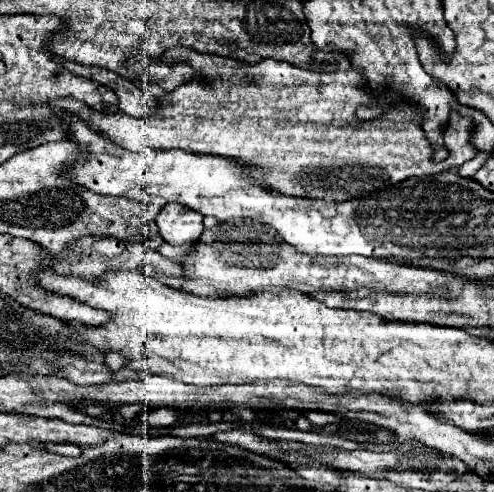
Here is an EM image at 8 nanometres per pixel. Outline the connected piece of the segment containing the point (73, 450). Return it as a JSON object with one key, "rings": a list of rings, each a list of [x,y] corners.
{"rings":[[[51,442],[51,446],[47,446],[47,450],[53,454],[61,454],[61,456],[79,456],[81,454],[81,448],[77,444],[67,444],[67,442],[65,444]]]}

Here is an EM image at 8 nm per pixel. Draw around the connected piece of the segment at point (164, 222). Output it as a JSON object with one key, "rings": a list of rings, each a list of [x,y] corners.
{"rings":[[[169,202],[155,218],[159,234],[167,244],[193,244],[203,234],[203,216],[195,210]]]}

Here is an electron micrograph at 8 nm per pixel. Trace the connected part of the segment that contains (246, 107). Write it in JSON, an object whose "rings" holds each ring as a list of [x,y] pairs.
{"rings":[[[169,48],[161,56],[163,62],[185,62],[189,64],[195,74],[189,80],[189,84],[183,84],[175,88],[173,92],[165,94],[163,98],[157,98],[159,112],[155,116],[127,116],[125,112],[115,114],[101,114],[97,110],[91,110],[87,104],[81,104],[77,100],[59,98],[49,102],[51,106],[71,112],[79,116],[83,122],[89,122],[95,132],[107,136],[111,142],[131,150],[131,152],[143,152],[147,150],[171,150],[181,148],[191,154],[215,154],[215,156],[227,156],[237,162],[241,162],[245,168],[249,168],[251,178],[265,188],[271,188],[279,194],[289,196],[301,196],[301,198],[319,198],[319,200],[353,200],[359,196],[365,196],[375,190],[383,190],[391,184],[399,184],[413,176],[423,174],[437,174],[445,172],[449,168],[457,168],[463,162],[471,160],[477,150],[469,144],[471,138],[471,118],[463,118],[457,112],[451,114],[451,122],[445,136],[445,146],[449,150],[449,158],[441,164],[435,164],[431,160],[433,148],[429,146],[429,140],[423,130],[419,130],[419,108],[411,108],[411,104],[397,104],[391,108],[385,116],[373,122],[357,122],[355,108],[361,104],[369,104],[375,94],[361,84],[361,74],[355,70],[347,72],[311,72],[297,66],[291,66],[287,62],[277,60],[263,60],[259,64],[245,64],[235,58],[221,58],[215,54],[201,54],[191,48]]]}

